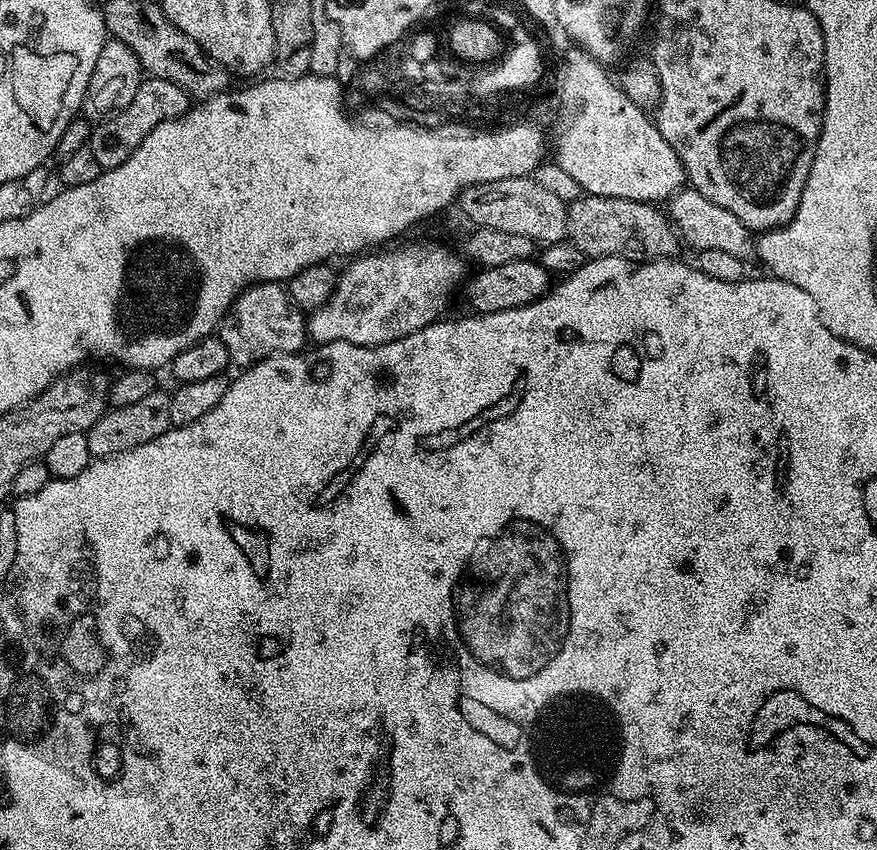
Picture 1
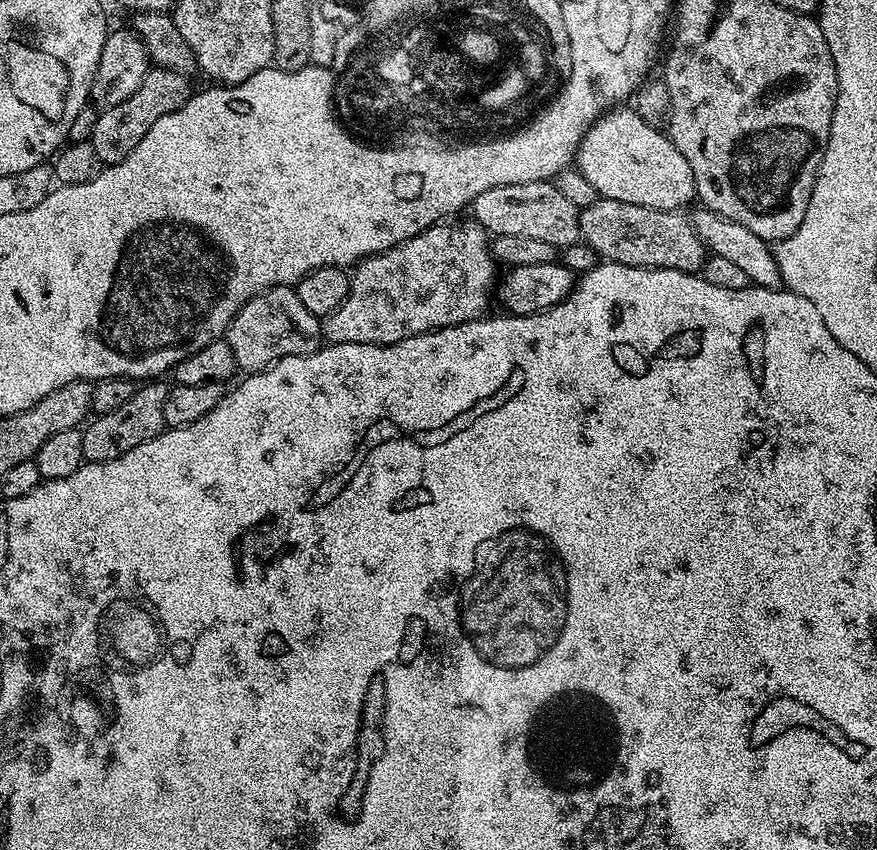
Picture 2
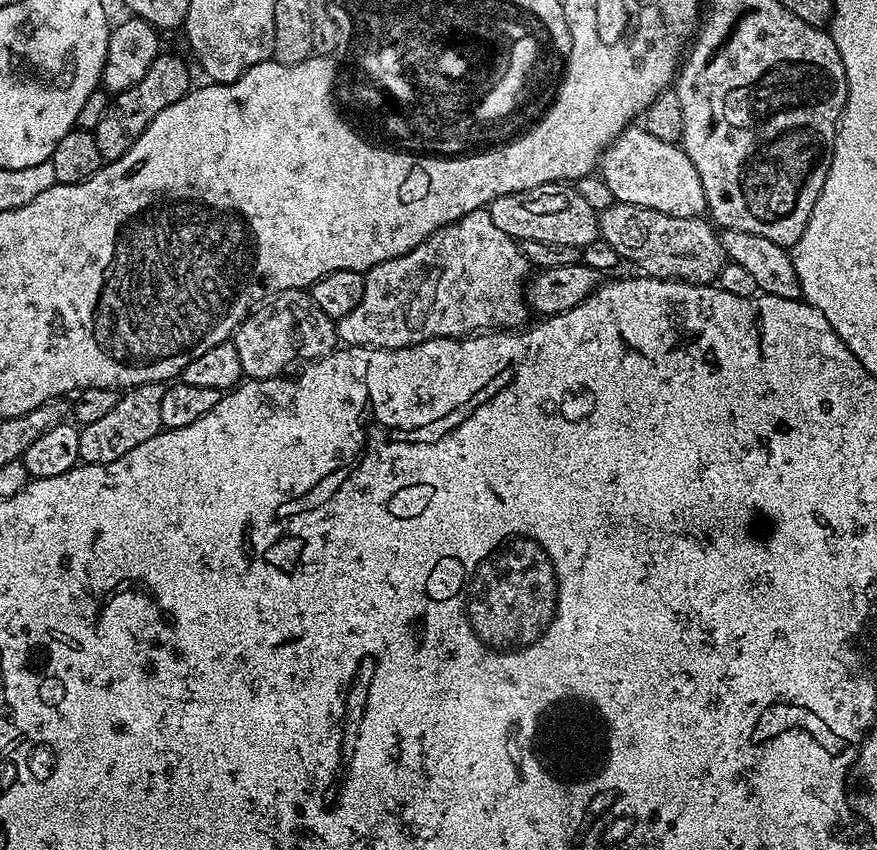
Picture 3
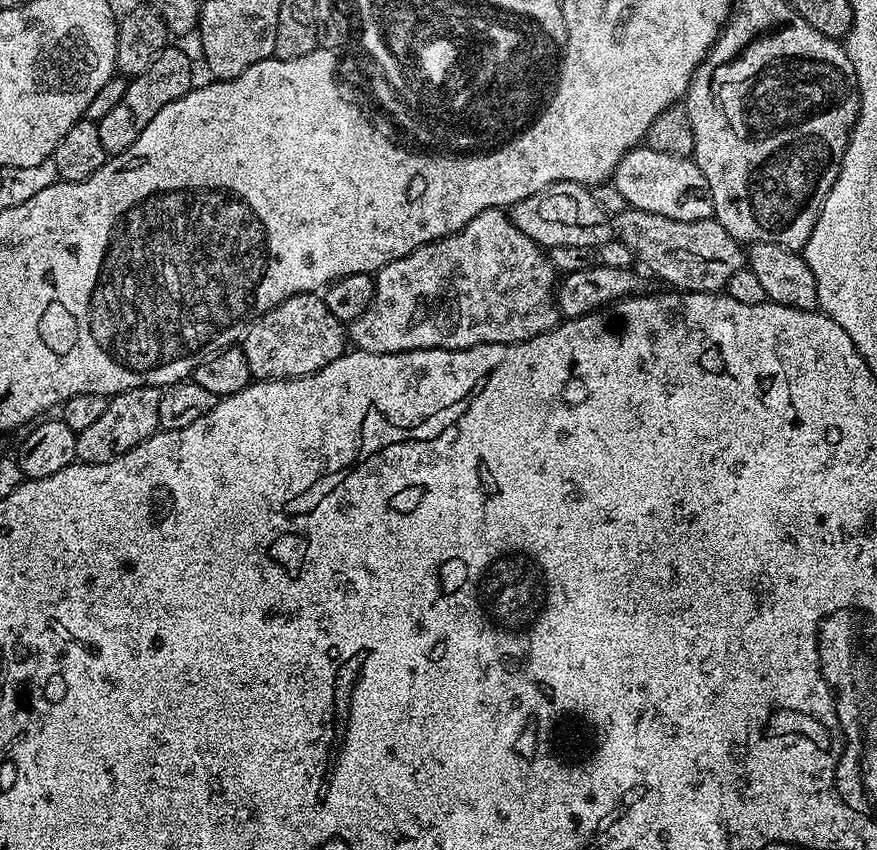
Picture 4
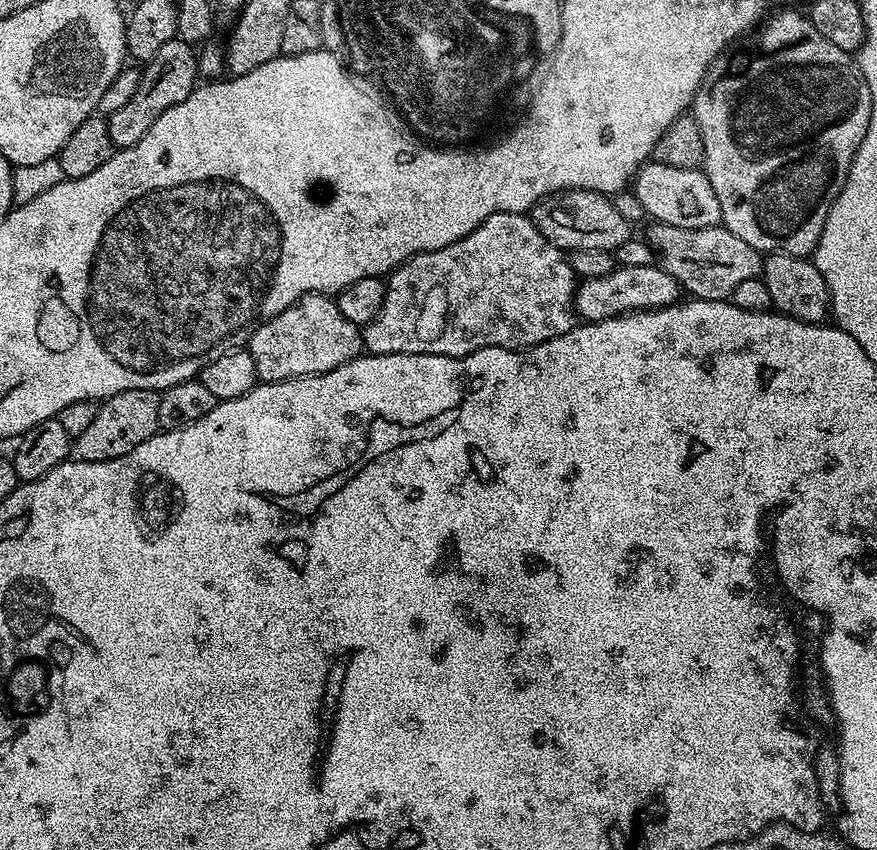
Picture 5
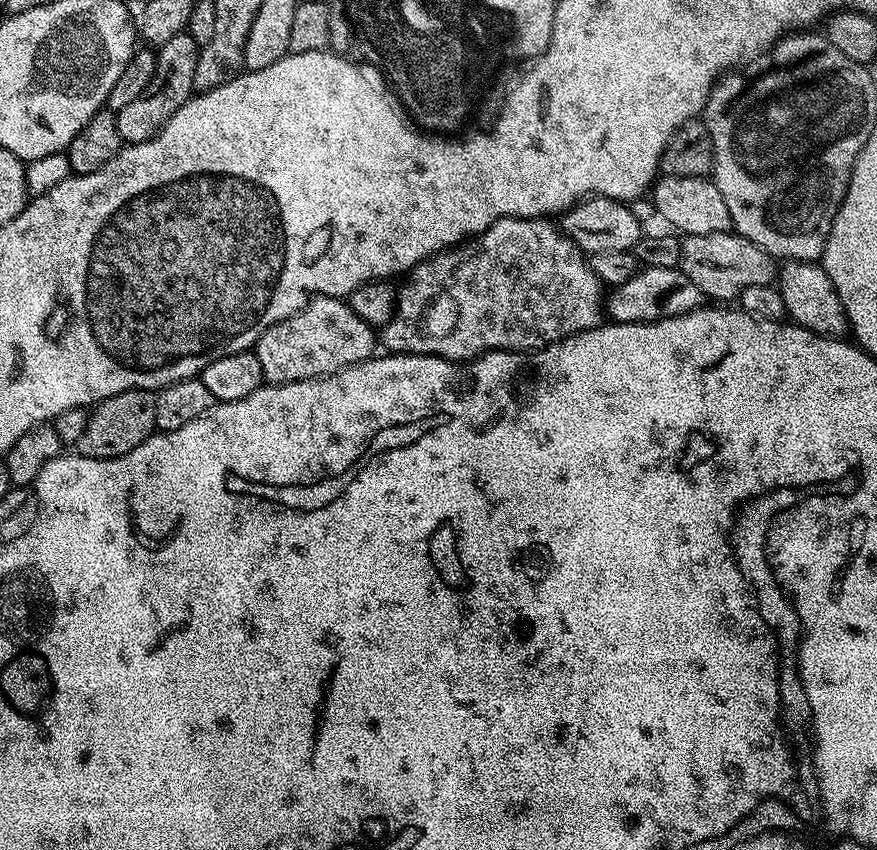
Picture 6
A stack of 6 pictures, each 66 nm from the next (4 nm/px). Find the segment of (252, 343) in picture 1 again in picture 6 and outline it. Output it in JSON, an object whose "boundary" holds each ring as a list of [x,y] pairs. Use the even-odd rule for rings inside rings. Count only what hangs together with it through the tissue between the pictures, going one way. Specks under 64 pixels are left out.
{"boundary":[[[313,296],[300,311],[290,318],[270,326],[256,339],[254,351],[258,363],[262,366],[265,381],[270,384],[289,384],[299,380],[317,380],[319,376],[329,376],[341,372],[364,360],[371,360],[378,348],[377,333],[339,296]]]}

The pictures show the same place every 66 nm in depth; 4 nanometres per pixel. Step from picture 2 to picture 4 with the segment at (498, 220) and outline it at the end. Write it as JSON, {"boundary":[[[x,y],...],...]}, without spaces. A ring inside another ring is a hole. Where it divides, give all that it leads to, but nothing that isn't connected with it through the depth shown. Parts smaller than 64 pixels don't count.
{"boundary":[[[569,180],[546,186],[542,190],[538,190],[538,194],[530,194],[530,198],[513,204],[510,215],[514,226],[518,226],[534,243],[545,250],[554,246],[582,246],[595,250],[600,247],[602,242],[611,240],[614,236],[613,217],[603,212],[602,207],[598,206],[591,191],[585,185],[575,184]]]}

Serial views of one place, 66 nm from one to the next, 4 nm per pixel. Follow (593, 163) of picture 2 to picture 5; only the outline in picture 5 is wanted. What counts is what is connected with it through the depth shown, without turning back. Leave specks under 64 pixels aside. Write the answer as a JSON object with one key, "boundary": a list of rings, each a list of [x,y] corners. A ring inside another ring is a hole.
{"boundary":[[[649,162],[634,177],[634,191],[644,208],[645,217],[675,228],[715,228],[720,224],[720,207],[714,186],[700,168],[679,168]]]}

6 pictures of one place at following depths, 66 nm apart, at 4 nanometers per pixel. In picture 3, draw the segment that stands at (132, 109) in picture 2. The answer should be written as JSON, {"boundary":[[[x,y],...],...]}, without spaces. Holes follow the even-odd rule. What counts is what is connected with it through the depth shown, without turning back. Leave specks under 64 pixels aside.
{"boundary":[[[167,54],[157,56],[150,70],[146,70],[142,82],[138,82],[138,86],[130,86],[130,90],[115,93],[114,99],[102,114],[101,121],[94,129],[98,154],[102,154],[105,162],[122,158],[122,154],[130,150],[130,146],[143,134],[146,126],[150,126],[150,122],[154,122],[154,118],[158,118],[158,114],[166,110],[166,106],[174,106],[174,102],[181,100],[193,84],[182,57]]]}

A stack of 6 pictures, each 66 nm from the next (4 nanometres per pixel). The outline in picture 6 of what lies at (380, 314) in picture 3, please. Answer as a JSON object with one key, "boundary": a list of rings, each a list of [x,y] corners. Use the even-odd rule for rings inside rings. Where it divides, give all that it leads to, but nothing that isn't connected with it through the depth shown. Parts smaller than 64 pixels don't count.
{"boundary":[[[503,216],[501,220],[495,220],[479,236],[469,238],[463,244],[457,244],[455,248],[445,248],[443,252],[437,252],[429,260],[423,260],[422,263],[417,264],[411,272],[407,273],[404,282],[404,285],[399,285],[396,293],[394,314],[390,318],[390,322],[386,322],[382,329],[383,347],[385,344],[388,347],[385,349],[392,354],[441,356],[444,360],[467,362],[483,356],[485,352],[530,352],[538,348],[545,348],[547,344],[558,342],[567,336],[573,336],[576,332],[598,328],[606,316],[606,288],[599,277],[594,274],[585,253],[581,252],[580,247],[570,237],[565,236],[555,223],[544,218],[523,220],[513,216]]]}

